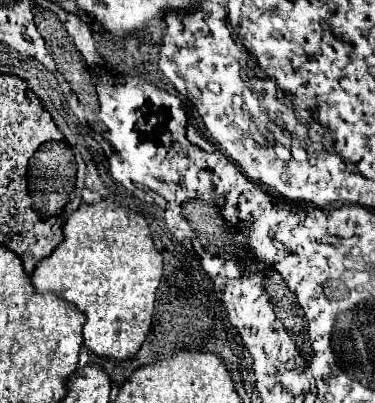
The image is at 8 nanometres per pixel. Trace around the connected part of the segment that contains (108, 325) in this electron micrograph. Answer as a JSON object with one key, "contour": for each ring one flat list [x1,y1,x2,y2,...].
{"contour":[[101,198,93,204,81,204,71,214,71,218,65,220,63,242,51,252,49,258,43,258,37,264,31,280,39,292,59,294,63,300,75,304,87,316,83,336,91,352,103,354,113,360,127,360,141,348,149,332,155,292,161,282,161,270,163,256,153,244,147,220,109,198]]}

